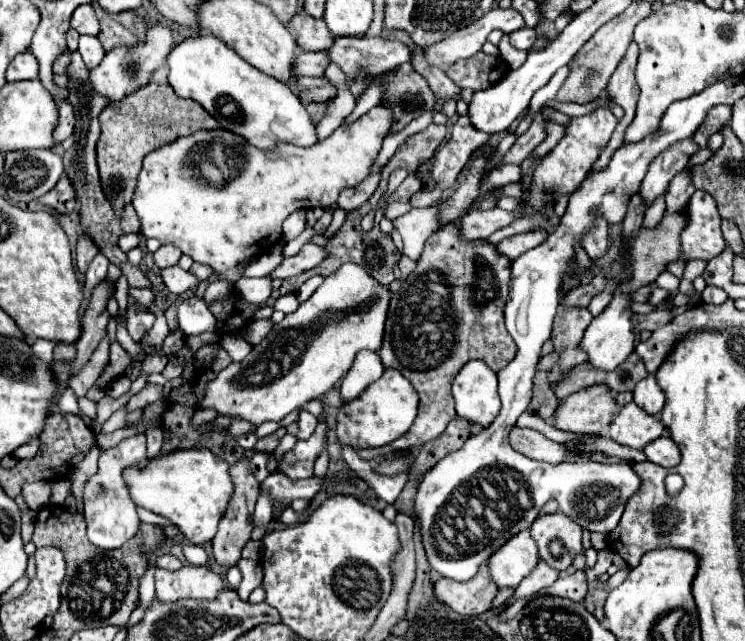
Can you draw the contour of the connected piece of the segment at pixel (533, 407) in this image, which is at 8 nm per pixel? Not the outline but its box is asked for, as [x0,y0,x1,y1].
[528,370,558,422]

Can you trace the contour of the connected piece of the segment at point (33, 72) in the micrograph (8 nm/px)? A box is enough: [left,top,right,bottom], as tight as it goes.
[6,52,38,82]

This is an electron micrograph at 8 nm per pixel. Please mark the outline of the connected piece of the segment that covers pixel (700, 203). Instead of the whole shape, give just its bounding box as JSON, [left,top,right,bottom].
[680,190,725,260]

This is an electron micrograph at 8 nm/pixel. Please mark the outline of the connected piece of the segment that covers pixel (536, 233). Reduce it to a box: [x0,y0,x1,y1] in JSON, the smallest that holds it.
[498,230,548,260]

